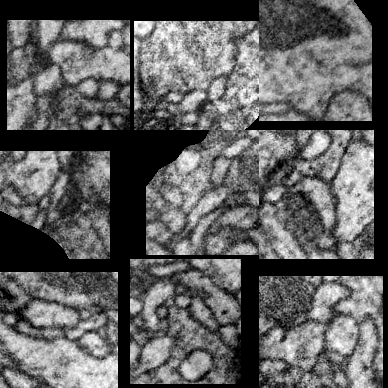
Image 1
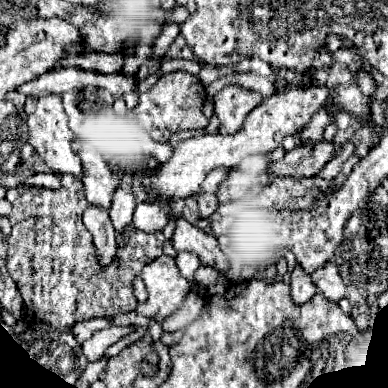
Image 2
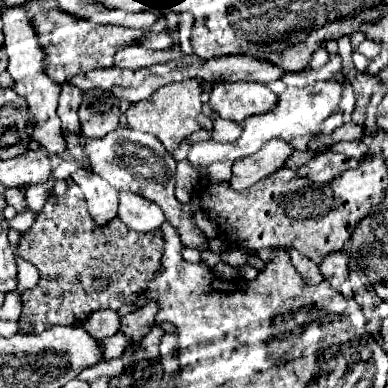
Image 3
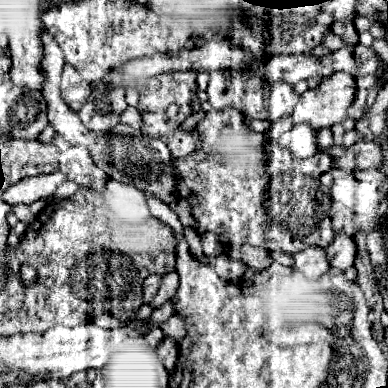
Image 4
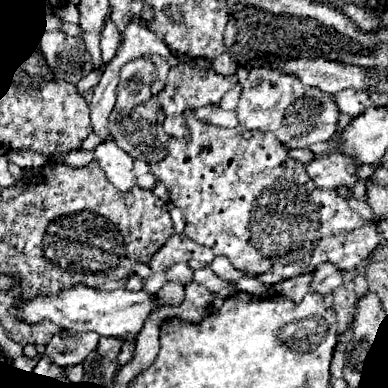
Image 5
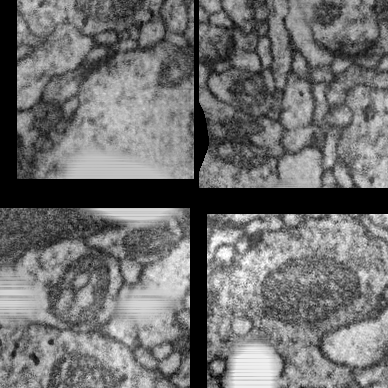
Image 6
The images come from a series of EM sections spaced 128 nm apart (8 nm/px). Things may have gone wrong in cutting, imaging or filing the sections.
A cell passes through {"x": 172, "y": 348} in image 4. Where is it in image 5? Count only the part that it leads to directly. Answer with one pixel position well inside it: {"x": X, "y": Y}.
{"x": 108, "y": 348}

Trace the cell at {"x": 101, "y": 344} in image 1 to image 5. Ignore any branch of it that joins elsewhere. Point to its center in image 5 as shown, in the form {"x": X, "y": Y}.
{"x": 117, "y": 165}

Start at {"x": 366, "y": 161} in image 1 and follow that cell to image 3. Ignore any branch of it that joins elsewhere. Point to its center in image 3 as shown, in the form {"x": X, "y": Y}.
{"x": 26, "y": 58}

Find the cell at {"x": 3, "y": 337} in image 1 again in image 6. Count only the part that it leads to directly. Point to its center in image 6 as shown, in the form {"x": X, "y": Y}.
{"x": 170, "y": 279}

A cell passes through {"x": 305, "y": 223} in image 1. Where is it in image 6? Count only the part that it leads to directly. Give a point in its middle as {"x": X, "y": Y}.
{"x": 298, "y": 107}

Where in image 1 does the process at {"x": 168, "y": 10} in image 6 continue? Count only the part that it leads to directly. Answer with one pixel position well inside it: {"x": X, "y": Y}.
{"x": 327, "y": 294}

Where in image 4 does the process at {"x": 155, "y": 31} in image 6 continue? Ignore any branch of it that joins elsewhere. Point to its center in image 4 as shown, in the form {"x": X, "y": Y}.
{"x": 313, "y": 263}

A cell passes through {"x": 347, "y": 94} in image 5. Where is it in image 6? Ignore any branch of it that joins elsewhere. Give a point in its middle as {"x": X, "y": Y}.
{"x": 131, "y": 271}

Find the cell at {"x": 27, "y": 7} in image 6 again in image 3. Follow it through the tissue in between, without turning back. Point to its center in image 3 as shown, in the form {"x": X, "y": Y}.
{"x": 282, "y": 212}

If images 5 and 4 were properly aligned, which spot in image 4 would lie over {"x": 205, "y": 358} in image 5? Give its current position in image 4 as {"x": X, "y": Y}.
{"x": 251, "y": 348}

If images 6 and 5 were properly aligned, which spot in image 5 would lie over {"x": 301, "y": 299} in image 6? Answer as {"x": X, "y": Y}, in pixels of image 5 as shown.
{"x": 74, "y": 248}

